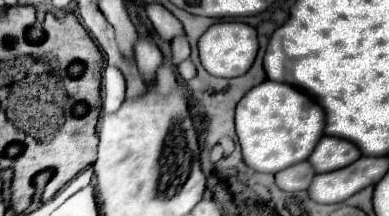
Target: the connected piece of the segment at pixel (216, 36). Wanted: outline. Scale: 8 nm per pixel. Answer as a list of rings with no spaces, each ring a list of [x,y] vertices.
[[[239,21],[215,23],[199,39],[201,63],[203,63],[205,71],[215,75],[215,77],[229,77],[231,79],[231,77],[245,75],[255,61],[257,49],[259,49],[259,43],[257,43],[255,29],[251,25],[245,25],[245,23],[239,23]]]

